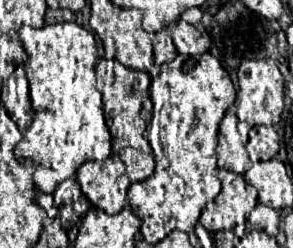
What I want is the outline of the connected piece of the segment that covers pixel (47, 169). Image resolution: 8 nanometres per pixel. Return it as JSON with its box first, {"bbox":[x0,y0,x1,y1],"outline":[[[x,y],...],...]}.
{"bbox":[16,23,112,193],"outline":[[[54,23],[44,25],[40,29],[22,27],[20,41],[24,51],[28,53],[26,77],[30,81],[30,101],[34,109],[34,121],[24,133],[24,139],[18,143],[16,153],[20,159],[34,161],[34,185],[42,193],[54,193],[56,185],[64,179],[76,175],[76,169],[90,159],[108,159],[112,153],[112,137],[104,121],[102,113],[102,95],[96,89],[96,67],[98,61],[98,45],[94,34],[80,27],[78,23]]]}

